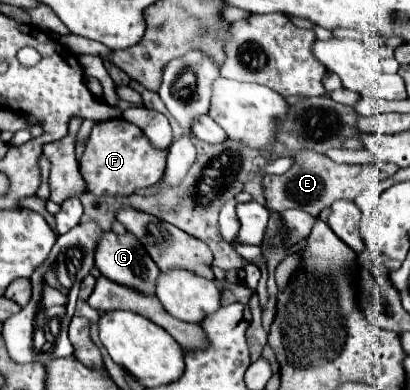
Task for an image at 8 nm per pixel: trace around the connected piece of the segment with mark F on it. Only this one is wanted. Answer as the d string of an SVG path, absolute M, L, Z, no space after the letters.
M124 119L96 123L80 163L80 173L88 183L88 191L94 195L132 195L138 189L156 185L162 179L164 169L166 151L154 149L148 137Z

